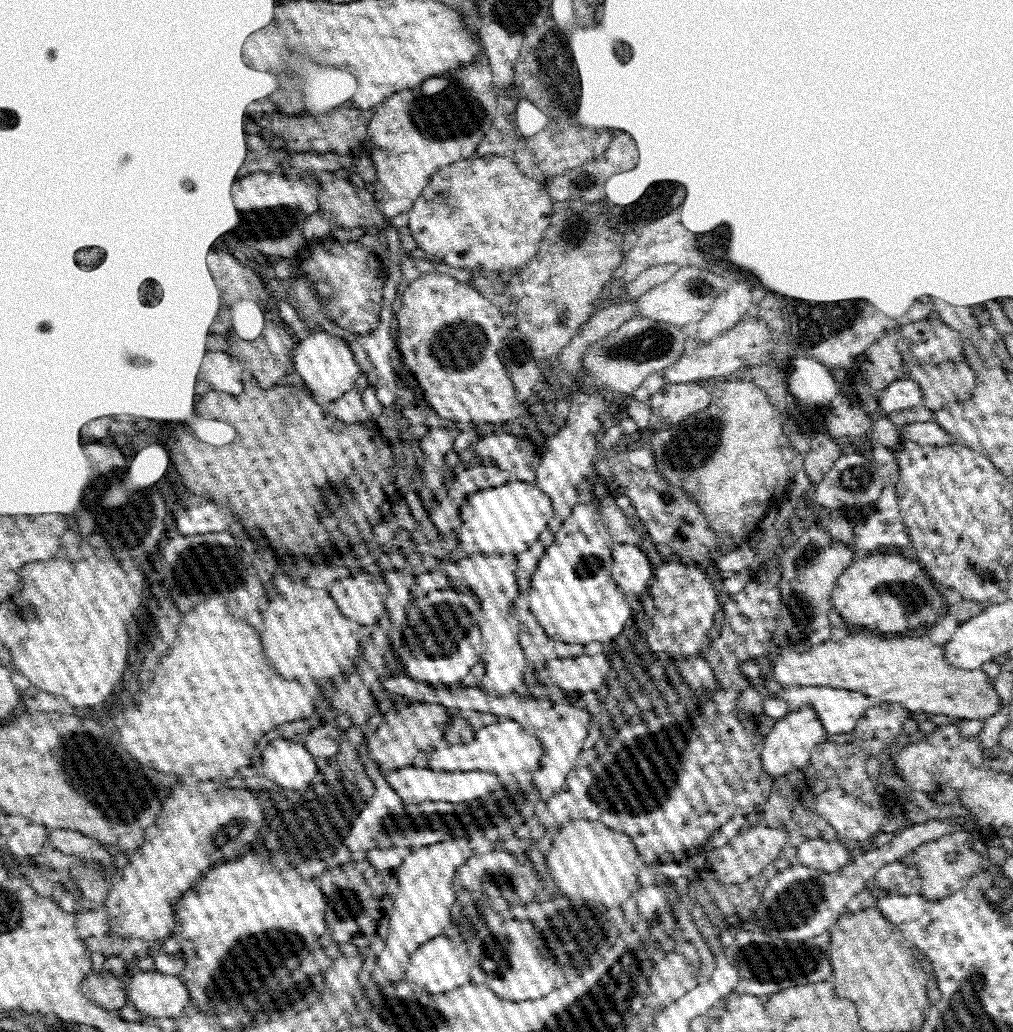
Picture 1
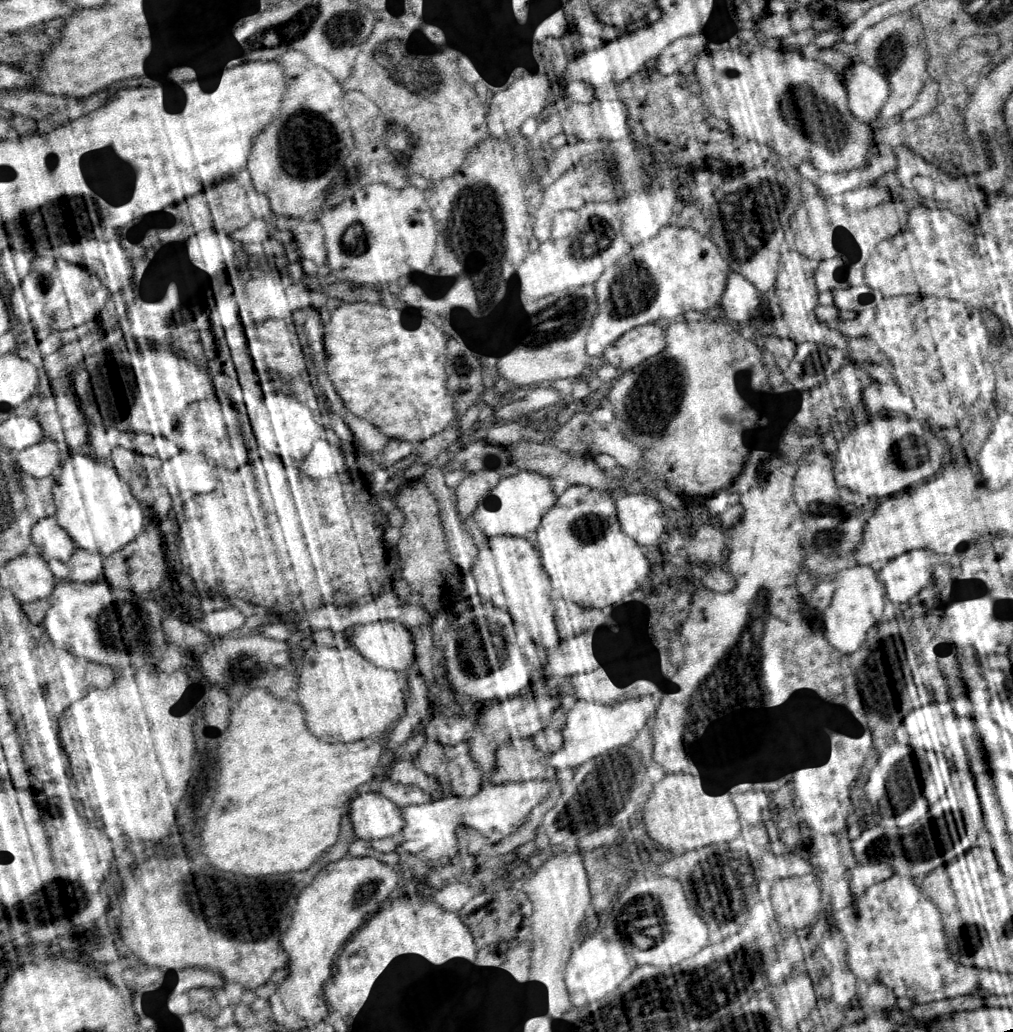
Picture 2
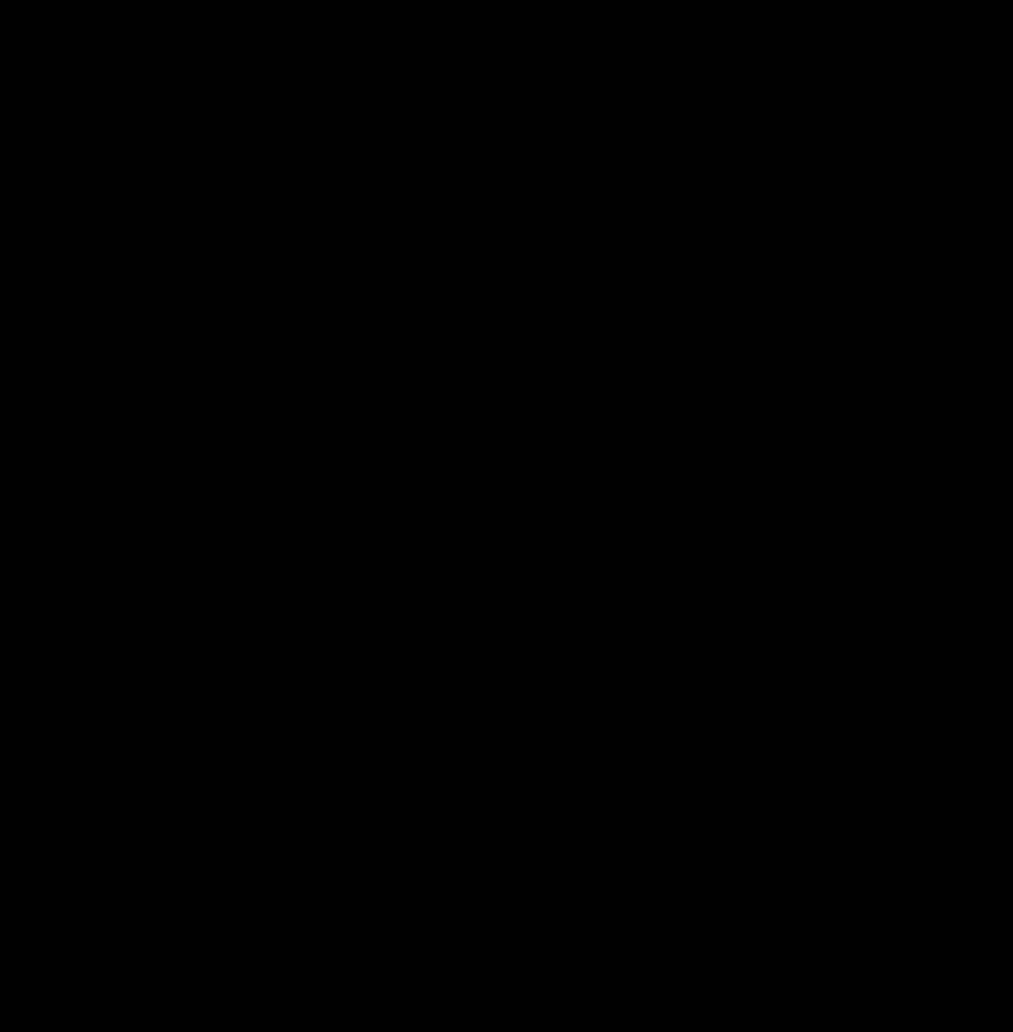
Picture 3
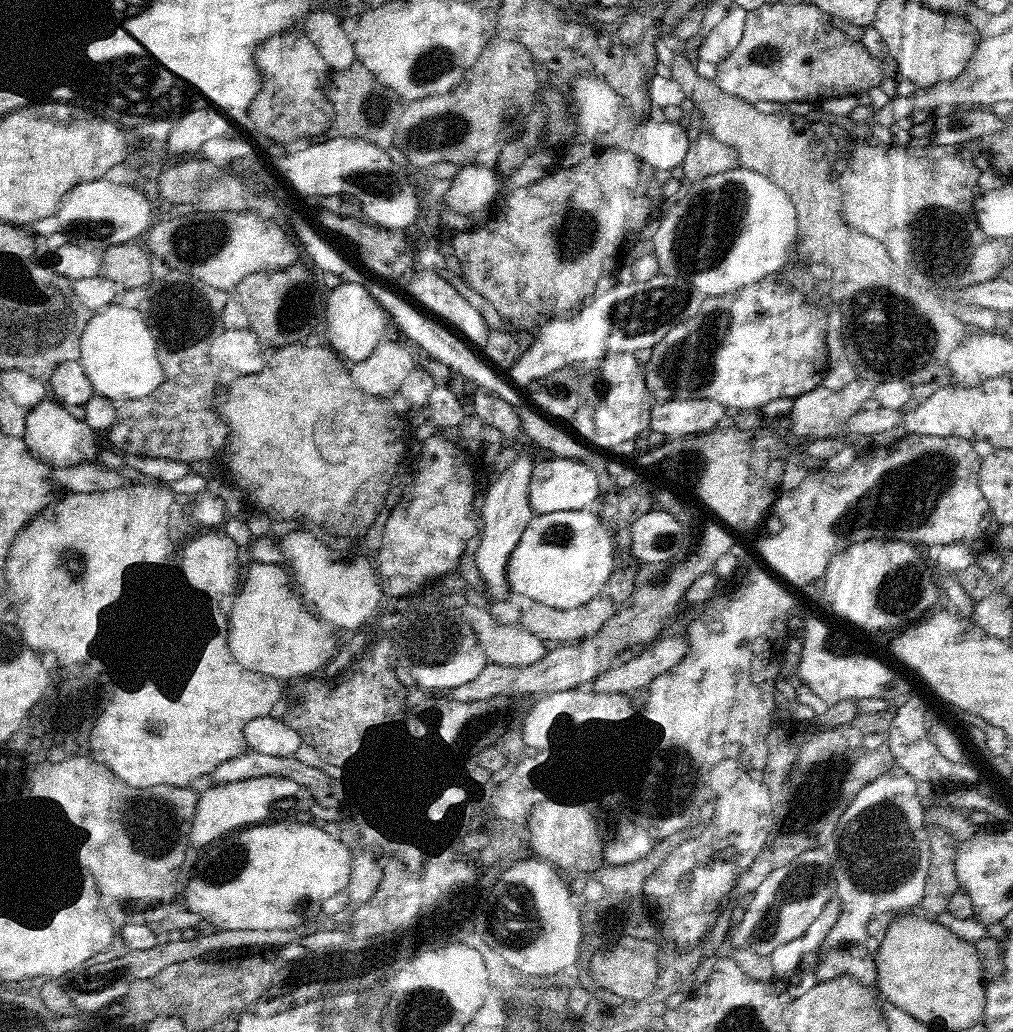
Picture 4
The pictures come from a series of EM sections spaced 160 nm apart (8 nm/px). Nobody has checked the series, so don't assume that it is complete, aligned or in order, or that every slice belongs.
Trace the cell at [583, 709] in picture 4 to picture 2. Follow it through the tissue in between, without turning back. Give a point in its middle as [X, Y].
[592, 730]

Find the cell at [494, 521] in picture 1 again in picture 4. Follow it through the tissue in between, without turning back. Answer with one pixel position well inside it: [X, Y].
[556, 486]

